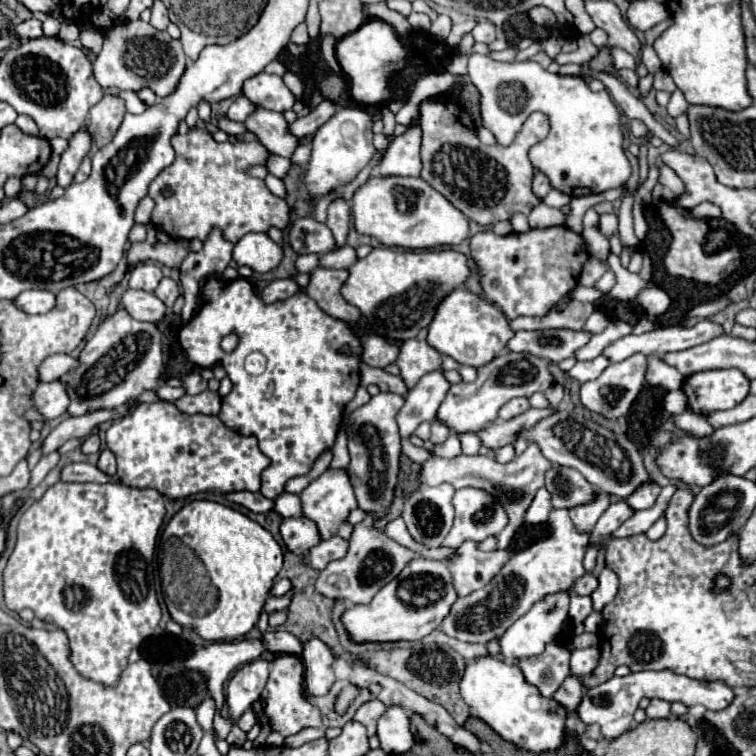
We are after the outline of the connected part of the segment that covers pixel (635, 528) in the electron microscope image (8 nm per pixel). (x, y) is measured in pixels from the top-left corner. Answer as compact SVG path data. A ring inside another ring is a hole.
M663 493L659 495L657 503L649 509L643 509L643 511L635 511L633 517L629 517L617 531L613 531L611 535L613 537L629 537L629 535L637 535L637 533L645 533L661 515L663 511L667 509L667 501L669 501L669 495Z

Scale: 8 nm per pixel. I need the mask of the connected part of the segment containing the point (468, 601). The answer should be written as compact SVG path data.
M555 509L549 517L549 525L553 529L553 535L549 539L543 539L523 551L517 551L511 555L511 559L503 565L503 569L499 571L499 575L487 583L483 589L477 589L465 597L457 597L457 601L453 603L449 615L443 619L441 623L441 631L449 637L457 637L459 641L467 641L467 643L481 643L481 645L487 645L495 639L499 639L511 625L513 621L517 621L525 611L529 611L531 603L535 603L537 599L545 597L547 593L553 593L553 591L569 591L573 581L577 577L581 577L585 573L583 569L583 553L587 551L587 545L591 541L591 533L589 531L579 531L569 515L567 515L567 509Z

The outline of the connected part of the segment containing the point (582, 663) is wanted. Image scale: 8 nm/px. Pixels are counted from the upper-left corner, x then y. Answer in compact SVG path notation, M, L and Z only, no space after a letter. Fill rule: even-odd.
M597 645L571 651L571 673L577 675L577 677L589 675L597 667L599 657L601 657L601 651L599 651Z

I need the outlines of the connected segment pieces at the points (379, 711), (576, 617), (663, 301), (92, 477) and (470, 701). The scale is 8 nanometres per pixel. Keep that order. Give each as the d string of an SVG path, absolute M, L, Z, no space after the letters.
M377 699L367 701L367 703L363 703L363 705L357 709L357 713L355 713L355 721L363 723L363 725L367 727L367 735L371 737L371 735L375 735L377 719L385 713L385 709L387 709L387 707L385 707L381 701L377 701Z
M571 595L571 609L569 609L569 617L573 623L583 623L585 617L591 613L591 597L583 597L583 595Z
M651 287L637 297L637 303L645 309L647 315L658 317L667 311L669 295L659 287Z
M71 463L61 471L61 481L69 483L121 483L117 477L111 477L103 473L99 467L93 467L89 463Z
M483 657L467 665L459 687L473 717L485 721L505 741L531 753L557 751L565 745L565 721L569 711L553 697L543 697L537 687L527 683L517 665L503 663L495 657Z

